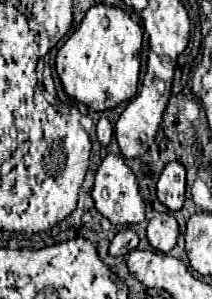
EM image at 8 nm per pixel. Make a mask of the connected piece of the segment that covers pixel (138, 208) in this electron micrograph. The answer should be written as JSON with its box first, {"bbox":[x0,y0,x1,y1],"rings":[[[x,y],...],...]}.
{"bbox":[92,155,146,225],"rings":[[[106,155],[106,159],[100,163],[96,177],[94,177],[92,199],[94,199],[96,211],[102,213],[106,219],[110,219],[110,223],[114,223],[114,225],[138,225],[146,213],[144,199],[138,193],[136,177],[128,169],[124,159],[118,155]]]}

